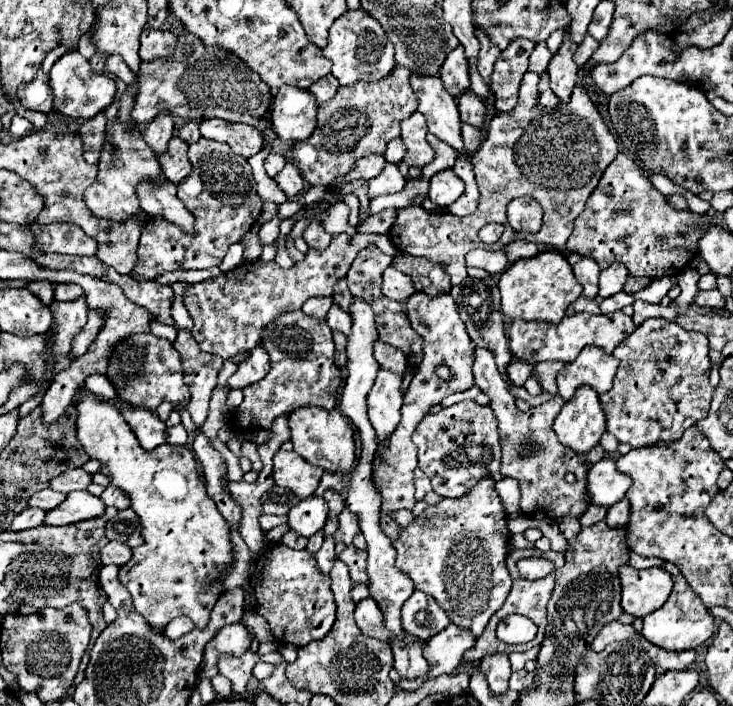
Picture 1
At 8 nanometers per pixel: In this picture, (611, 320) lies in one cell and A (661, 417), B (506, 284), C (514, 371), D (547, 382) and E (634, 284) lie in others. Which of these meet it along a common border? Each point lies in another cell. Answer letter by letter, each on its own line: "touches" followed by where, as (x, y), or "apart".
A: touches (623, 339)
B: touches (538, 321)
C: touches (523, 361)
D: touches (549, 360)
E: apart

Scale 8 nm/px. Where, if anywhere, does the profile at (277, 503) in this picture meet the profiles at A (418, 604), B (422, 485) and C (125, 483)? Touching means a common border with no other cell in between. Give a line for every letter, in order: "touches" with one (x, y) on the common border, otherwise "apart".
A: apart
B: apart
C: apart

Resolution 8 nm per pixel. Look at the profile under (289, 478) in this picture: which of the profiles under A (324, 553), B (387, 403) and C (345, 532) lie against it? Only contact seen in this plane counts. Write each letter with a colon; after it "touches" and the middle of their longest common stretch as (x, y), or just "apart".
A: apart
B: apart
C: apart

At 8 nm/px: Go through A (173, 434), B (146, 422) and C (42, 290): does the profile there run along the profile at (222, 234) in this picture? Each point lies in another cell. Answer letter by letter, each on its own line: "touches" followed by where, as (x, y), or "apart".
A: apart
B: apart
C: apart

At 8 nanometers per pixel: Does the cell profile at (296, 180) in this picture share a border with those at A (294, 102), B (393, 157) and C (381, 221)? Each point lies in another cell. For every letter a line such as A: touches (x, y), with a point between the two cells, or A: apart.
A: apart
B: apart
C: apart

